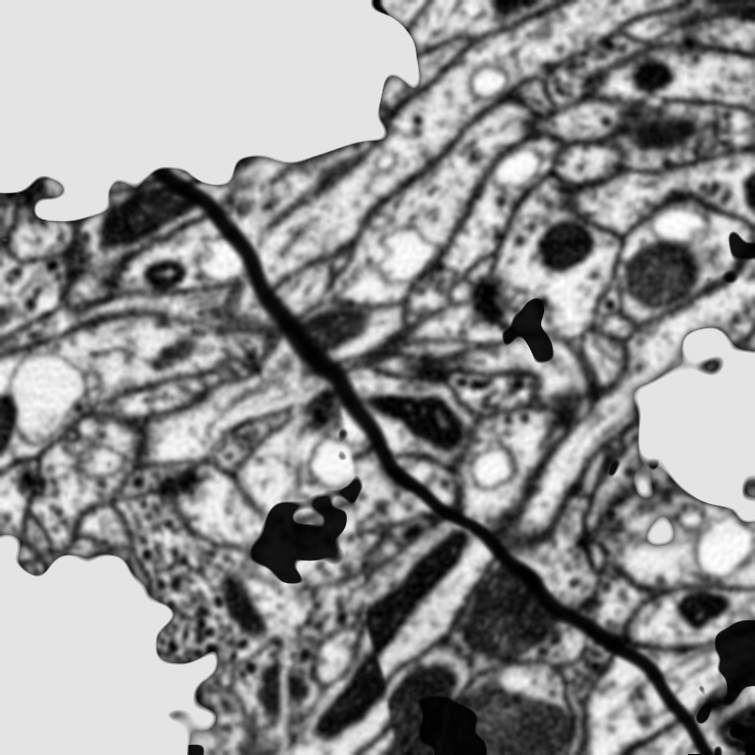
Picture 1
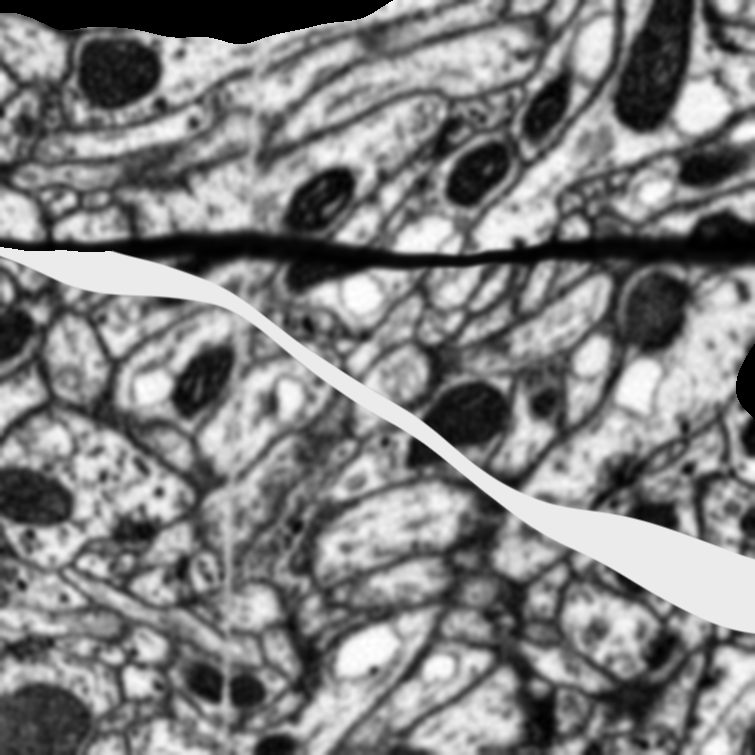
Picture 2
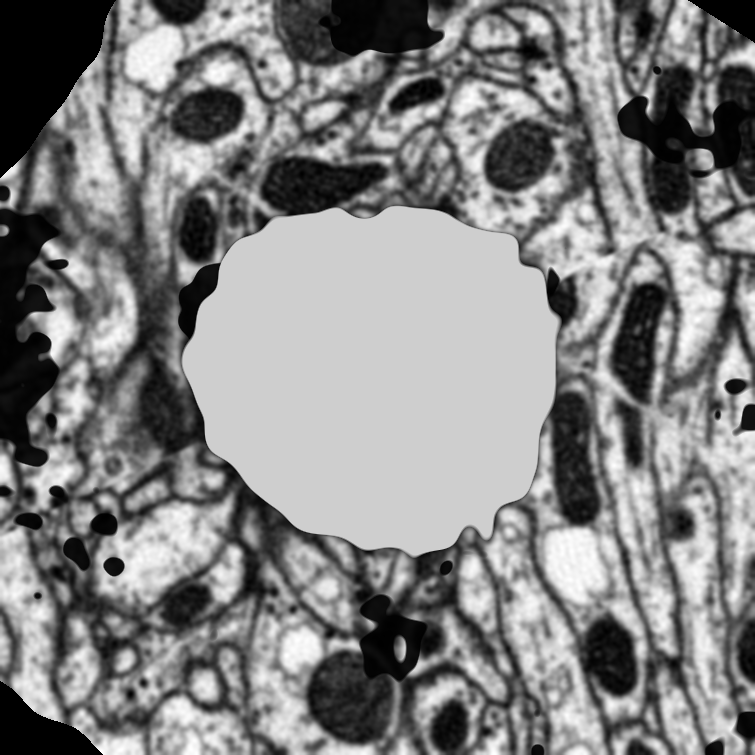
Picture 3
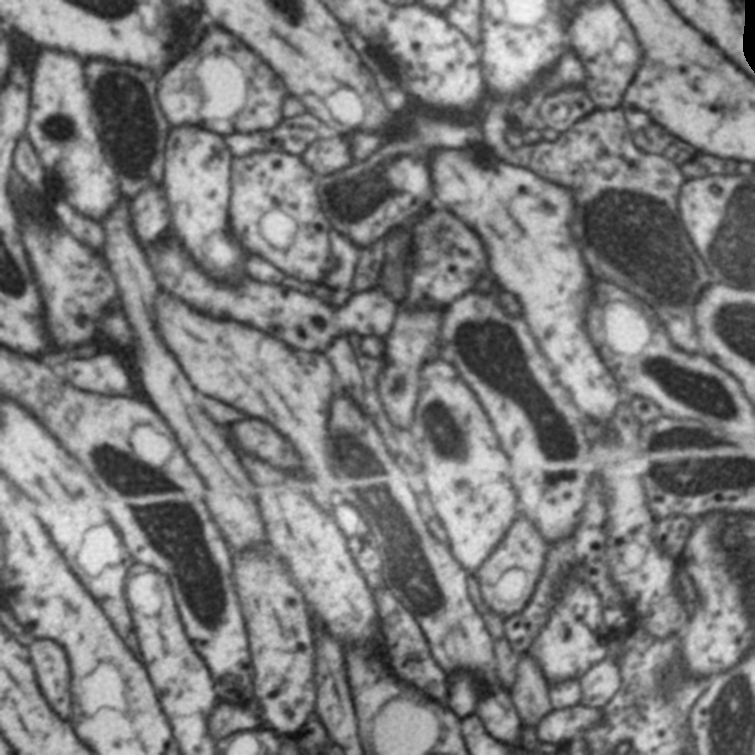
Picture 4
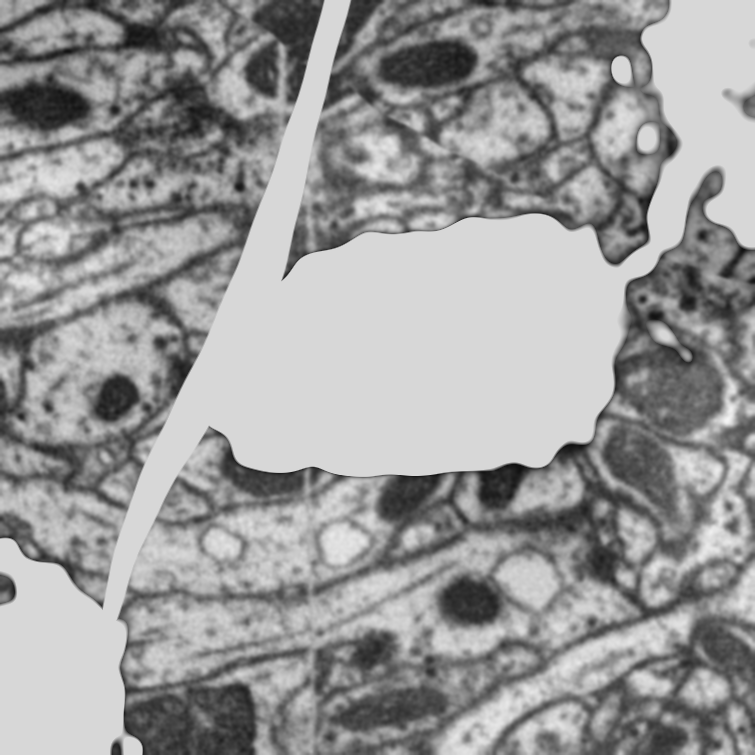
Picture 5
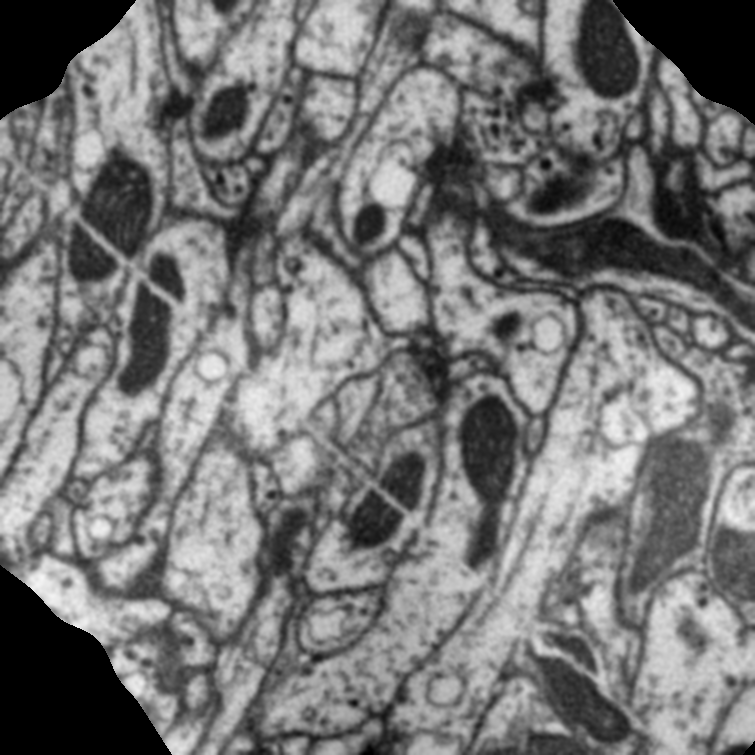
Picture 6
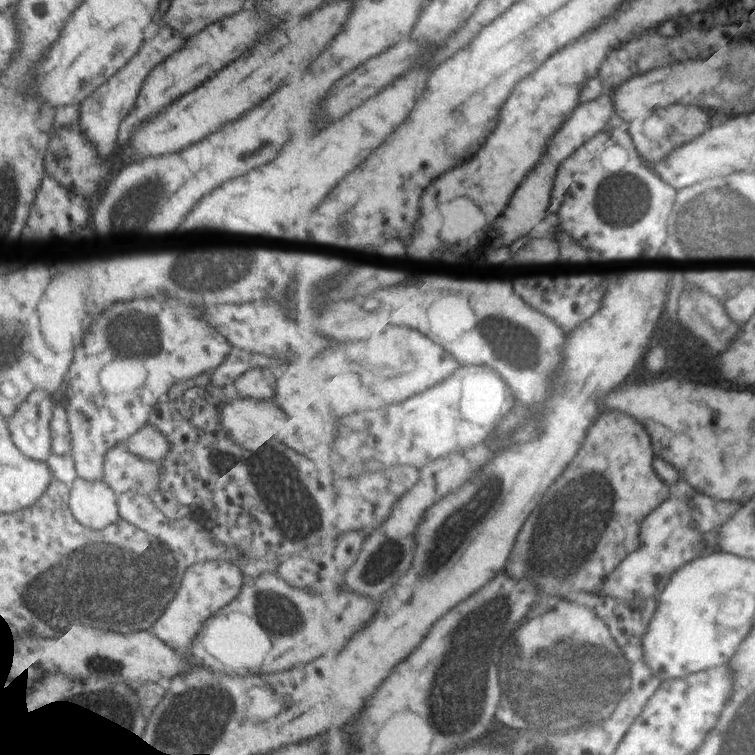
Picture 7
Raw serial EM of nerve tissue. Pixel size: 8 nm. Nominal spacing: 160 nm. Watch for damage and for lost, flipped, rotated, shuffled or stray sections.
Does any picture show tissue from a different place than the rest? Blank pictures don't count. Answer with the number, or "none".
none

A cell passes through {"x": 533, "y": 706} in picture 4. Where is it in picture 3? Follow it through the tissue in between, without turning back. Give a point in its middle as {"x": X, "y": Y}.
{"x": 410, "y": 154}

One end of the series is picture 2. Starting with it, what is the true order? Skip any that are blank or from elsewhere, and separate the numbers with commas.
2, 3, 7, 1, 4, 6, 5

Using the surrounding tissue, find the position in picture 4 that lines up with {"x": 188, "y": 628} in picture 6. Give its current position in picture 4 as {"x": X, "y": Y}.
{"x": 411, "y": 709}

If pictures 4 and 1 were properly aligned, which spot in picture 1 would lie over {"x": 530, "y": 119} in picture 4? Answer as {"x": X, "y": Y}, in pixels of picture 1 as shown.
{"x": 607, "y": 543}

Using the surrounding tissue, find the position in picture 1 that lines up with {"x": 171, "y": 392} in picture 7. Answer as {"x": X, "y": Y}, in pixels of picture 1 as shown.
{"x": 152, "y": 480}

